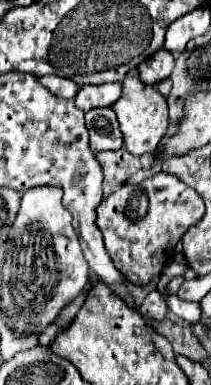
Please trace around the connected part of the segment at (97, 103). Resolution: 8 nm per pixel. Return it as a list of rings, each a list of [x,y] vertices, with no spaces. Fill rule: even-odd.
[[[103,83],[103,85],[83,85],[75,97],[75,105],[81,111],[95,107],[111,107],[121,95],[121,83]]]

